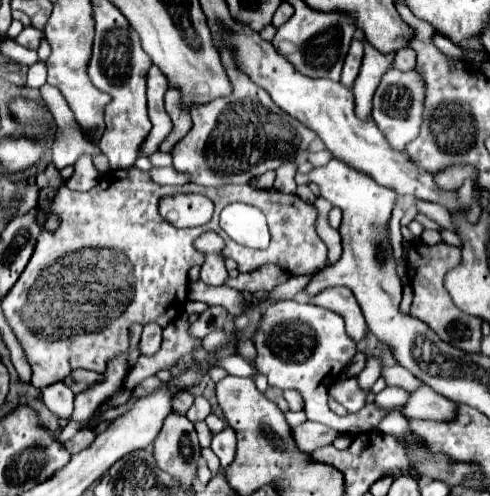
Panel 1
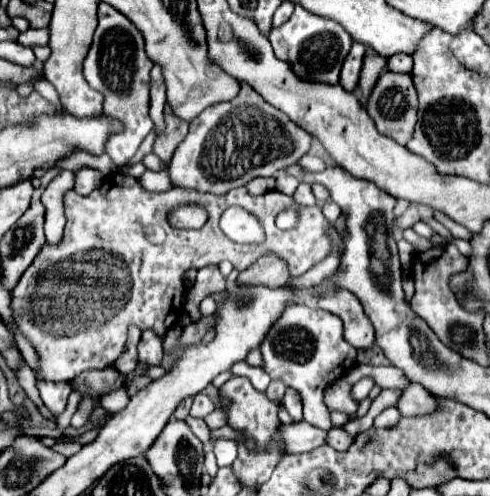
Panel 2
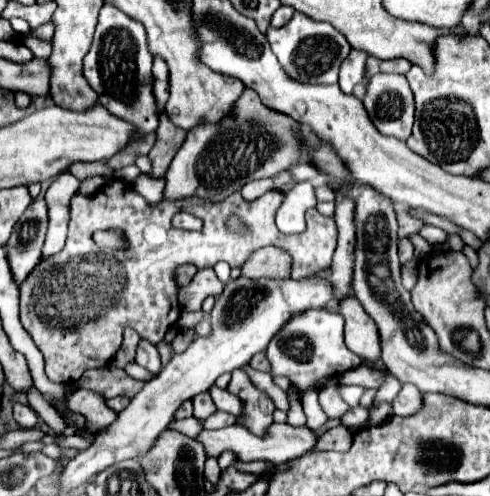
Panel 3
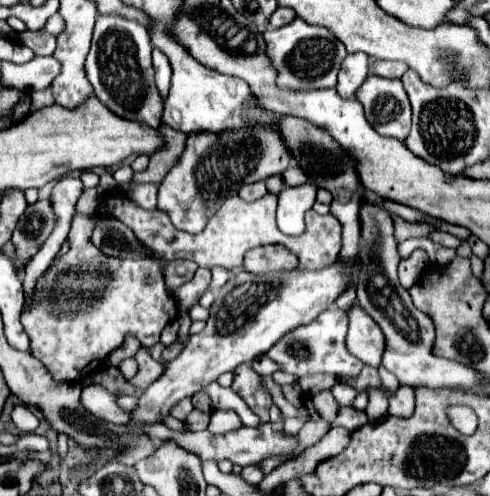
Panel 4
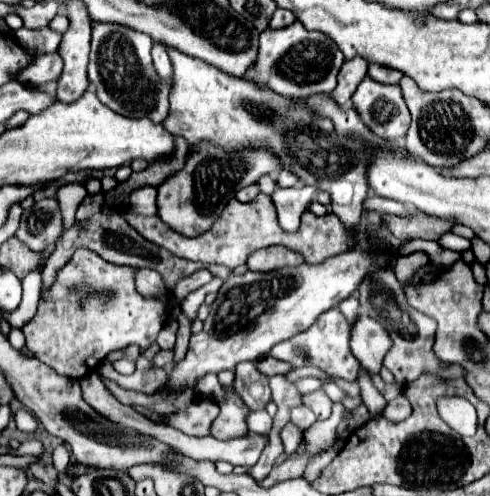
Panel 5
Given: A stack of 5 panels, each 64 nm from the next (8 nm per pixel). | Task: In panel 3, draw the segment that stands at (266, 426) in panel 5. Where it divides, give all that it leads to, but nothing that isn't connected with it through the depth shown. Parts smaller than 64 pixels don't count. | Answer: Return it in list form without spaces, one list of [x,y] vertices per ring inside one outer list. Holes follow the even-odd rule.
[[[212,386],[210,388],[210,396],[212,396],[212,400],[214,400],[214,404],[216,404],[218,410],[226,410],[226,412],[236,414],[236,416],[240,414],[242,404],[240,404],[240,400],[234,394],[228,394],[226,390],[220,390],[220,388]]]

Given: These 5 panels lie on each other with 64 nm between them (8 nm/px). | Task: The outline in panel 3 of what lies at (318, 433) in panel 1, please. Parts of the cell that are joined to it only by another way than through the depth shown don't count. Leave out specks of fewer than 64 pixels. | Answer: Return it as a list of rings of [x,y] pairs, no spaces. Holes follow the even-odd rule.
[[[272,424],[272,428],[268,430],[268,434],[264,438],[254,436],[252,432],[248,432],[244,426],[228,426],[228,428],[220,428],[220,430],[202,430],[198,440],[204,444],[206,454],[210,456],[220,456],[220,452],[224,450],[232,450],[236,454],[236,460],[242,462],[252,462],[252,460],[268,460],[272,464],[282,464],[286,460],[298,458],[302,454],[306,454],[308,450],[312,450],[318,442],[318,434],[308,428],[308,426],[290,426],[290,424]]]

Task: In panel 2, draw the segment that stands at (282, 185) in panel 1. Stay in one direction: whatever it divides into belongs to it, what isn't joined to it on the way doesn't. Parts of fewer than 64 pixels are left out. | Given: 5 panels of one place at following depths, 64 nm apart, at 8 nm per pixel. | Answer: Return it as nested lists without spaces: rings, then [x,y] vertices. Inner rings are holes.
[[[281,169],[278,171],[275,189],[286,195],[292,196],[299,183],[300,182],[296,178],[289,176],[285,169]]]

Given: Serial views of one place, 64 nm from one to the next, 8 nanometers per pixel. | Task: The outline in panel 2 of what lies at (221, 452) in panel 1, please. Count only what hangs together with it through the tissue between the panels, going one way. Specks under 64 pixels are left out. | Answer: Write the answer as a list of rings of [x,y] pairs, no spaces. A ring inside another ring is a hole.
[[[220,438],[220,440],[214,442],[212,450],[218,458],[218,466],[230,466],[236,460],[236,442],[234,440]]]

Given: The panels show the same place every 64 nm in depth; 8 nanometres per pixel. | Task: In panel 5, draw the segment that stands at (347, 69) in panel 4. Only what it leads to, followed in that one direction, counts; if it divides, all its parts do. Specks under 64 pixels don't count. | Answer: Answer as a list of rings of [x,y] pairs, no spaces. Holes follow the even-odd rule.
[[[360,56],[352,58],[352,60],[346,60],[340,68],[340,76],[338,76],[338,86],[334,88],[332,96],[338,104],[346,104],[352,94],[356,92],[358,84],[366,78],[368,74],[368,62]]]

